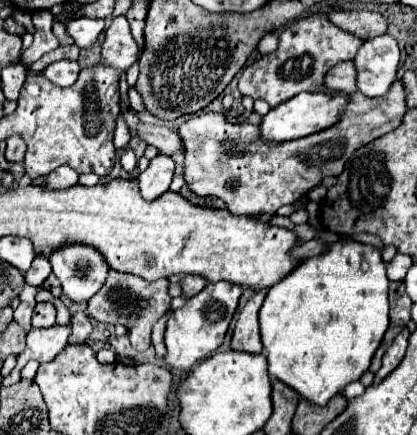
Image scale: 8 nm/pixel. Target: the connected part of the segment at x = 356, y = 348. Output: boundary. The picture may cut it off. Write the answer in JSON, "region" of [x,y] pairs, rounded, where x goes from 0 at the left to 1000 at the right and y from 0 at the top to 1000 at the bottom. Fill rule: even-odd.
{"region":[[[847,547],[794,556],[775,584],[722,598],[698,630],[645,662],[621,713],[626,782],[645,832],[645,860],[712,897],[727,915],[779,933],[789,915],[813,906],[837,878],[861,874],[885,846],[933,749],[928,662],[933,644],[914,579],[899,566],[866,561]]]}

